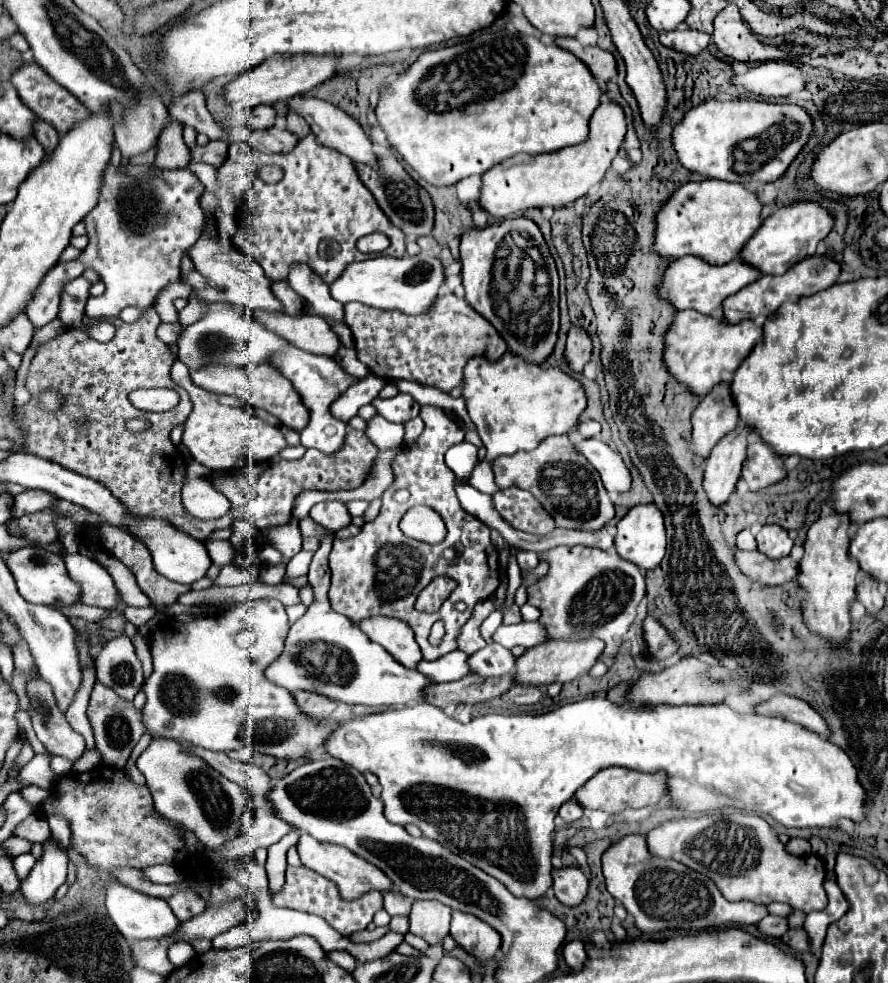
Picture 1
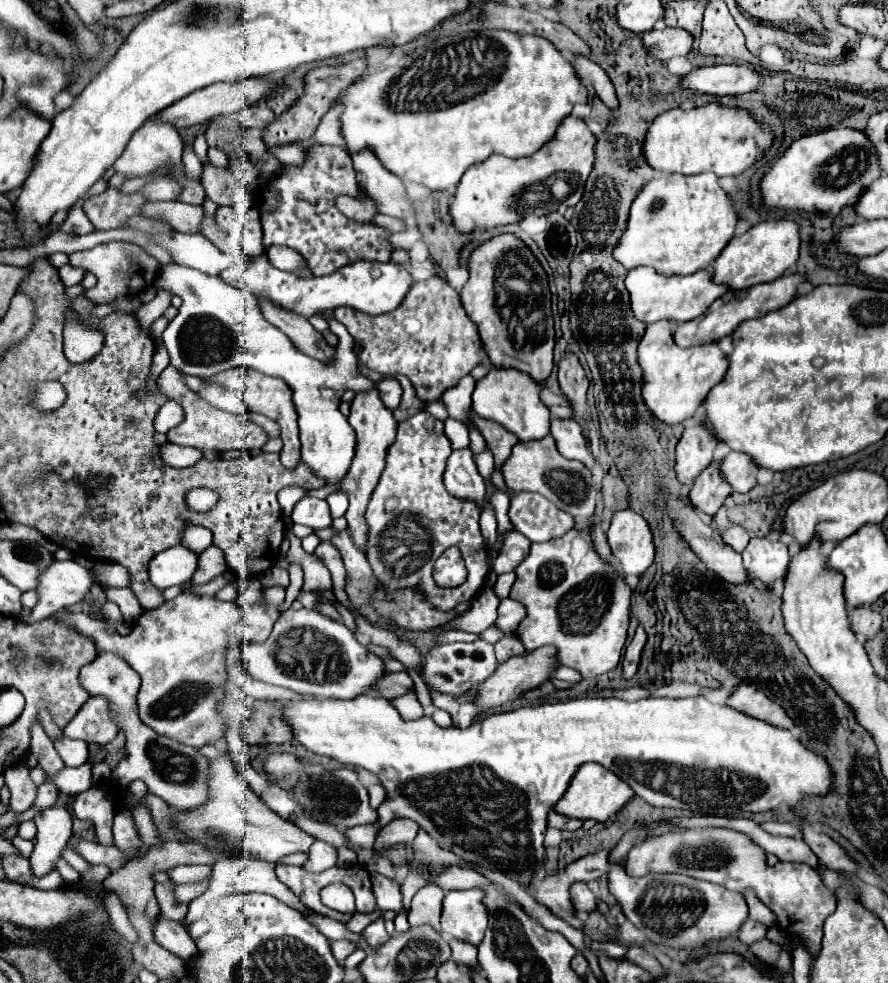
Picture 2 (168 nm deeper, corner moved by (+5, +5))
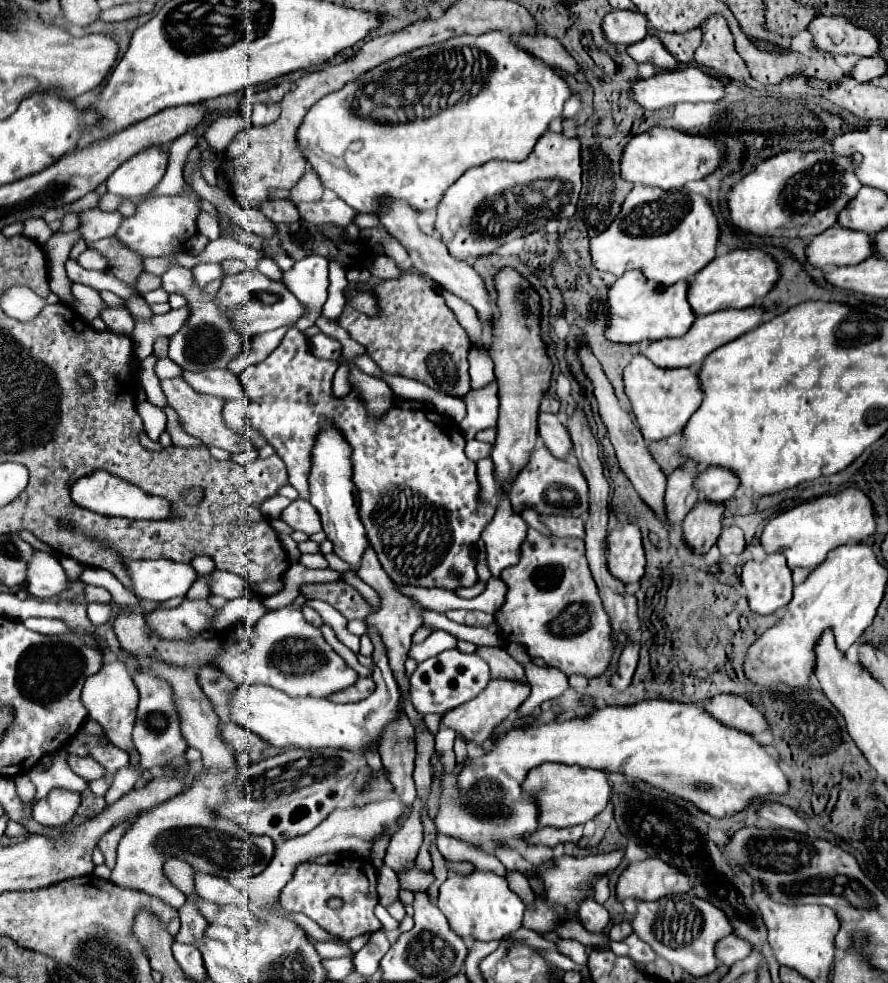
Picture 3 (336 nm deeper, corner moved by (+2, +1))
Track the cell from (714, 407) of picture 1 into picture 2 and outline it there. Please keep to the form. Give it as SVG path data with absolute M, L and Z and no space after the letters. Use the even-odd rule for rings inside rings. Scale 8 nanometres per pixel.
M698 422L682 432L682 438L676 446L676 470L678 480L684 486L692 486L694 478L712 462L712 454L718 442L714 442L714 434L706 422Z

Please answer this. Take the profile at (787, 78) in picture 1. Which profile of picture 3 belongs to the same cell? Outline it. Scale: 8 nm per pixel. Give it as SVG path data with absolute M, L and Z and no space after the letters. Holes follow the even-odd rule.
M687 66L687 68L675 68L675 70L669 70L669 72L657 72L655 76L651 78L641 78L637 82L633 82L631 86L631 100L635 104L639 104L641 108L645 110L661 110L661 108L667 108L667 106L675 106L679 102L717 102L719 98L725 96L723 92L723 82L701 72L699 68L693 68L693 66Z

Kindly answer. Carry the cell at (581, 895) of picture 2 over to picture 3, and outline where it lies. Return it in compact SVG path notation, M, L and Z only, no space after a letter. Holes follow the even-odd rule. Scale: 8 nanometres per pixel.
M587 898L581 906L579 906L579 922L585 926L587 932L603 932L609 924L609 912L597 904L593 898Z

